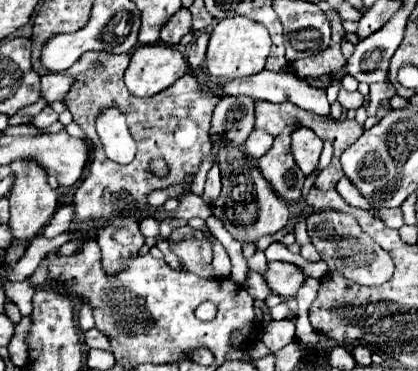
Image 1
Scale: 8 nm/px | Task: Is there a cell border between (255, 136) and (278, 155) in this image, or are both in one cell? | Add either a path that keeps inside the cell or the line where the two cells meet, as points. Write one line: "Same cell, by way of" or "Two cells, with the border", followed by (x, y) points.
Two cells, with the border (257, 161), (259, 161), (260, 157), (263, 157), (270, 150), (270, 147), (274, 142), (275, 136)

